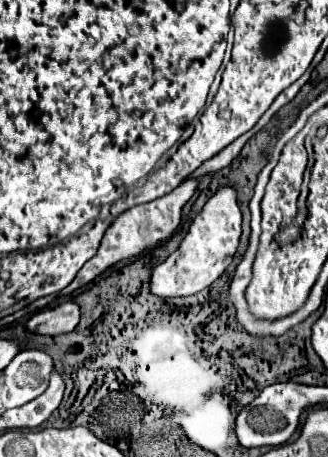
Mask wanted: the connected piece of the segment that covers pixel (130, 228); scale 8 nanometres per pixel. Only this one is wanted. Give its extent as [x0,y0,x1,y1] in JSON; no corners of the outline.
[57,179,200,295]

